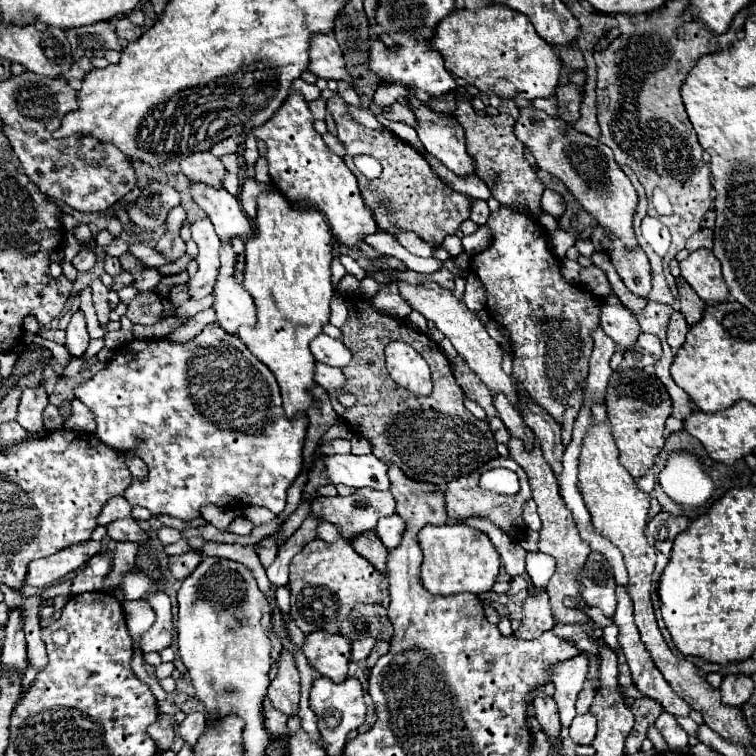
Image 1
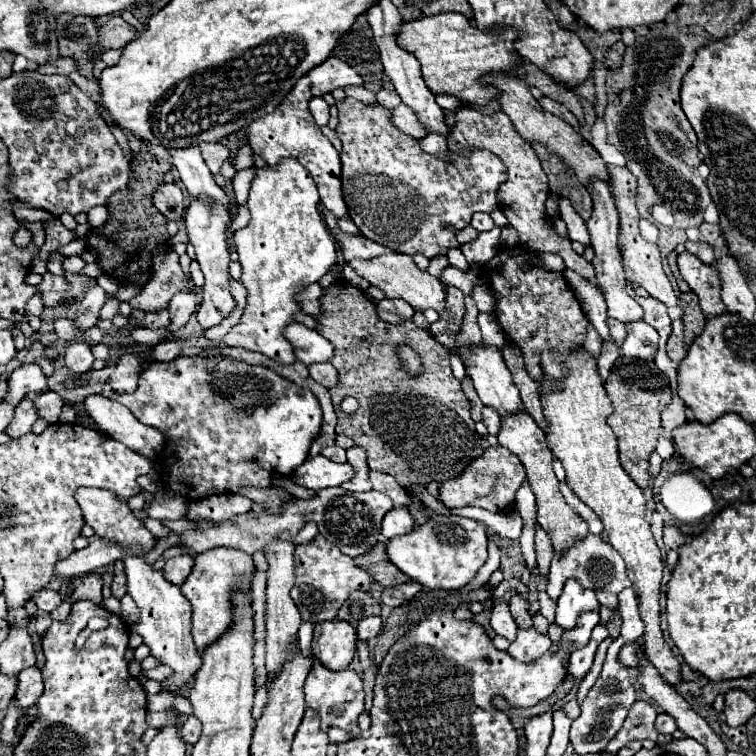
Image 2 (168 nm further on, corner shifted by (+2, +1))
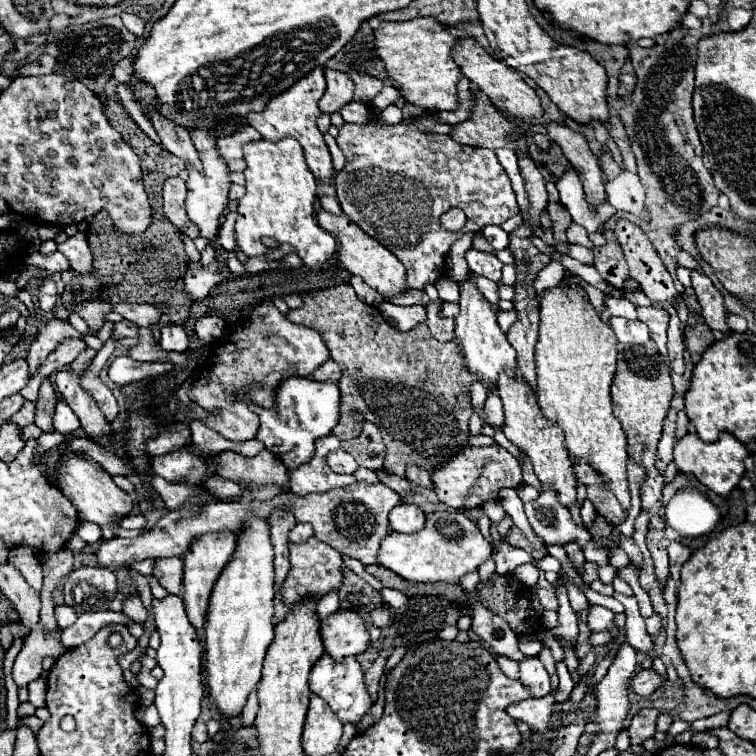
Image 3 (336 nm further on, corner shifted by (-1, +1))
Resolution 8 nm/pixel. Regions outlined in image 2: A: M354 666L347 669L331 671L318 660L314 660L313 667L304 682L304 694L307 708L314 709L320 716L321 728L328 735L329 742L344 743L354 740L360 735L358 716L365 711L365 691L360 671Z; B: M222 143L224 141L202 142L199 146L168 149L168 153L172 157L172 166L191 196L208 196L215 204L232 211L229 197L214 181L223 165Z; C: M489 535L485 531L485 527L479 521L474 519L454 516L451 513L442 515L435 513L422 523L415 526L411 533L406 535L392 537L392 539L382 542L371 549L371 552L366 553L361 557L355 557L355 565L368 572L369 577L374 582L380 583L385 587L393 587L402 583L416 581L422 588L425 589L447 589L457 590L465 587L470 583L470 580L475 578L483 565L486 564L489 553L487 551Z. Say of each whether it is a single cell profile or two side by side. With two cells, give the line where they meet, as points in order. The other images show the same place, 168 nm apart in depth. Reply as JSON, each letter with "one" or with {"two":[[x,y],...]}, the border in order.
{"A":"one","B":{"two":[[199,146],[201,157],[214,175]]},"C":{"two":[[385,542],[384,548],[387,558],[411,579]]}}

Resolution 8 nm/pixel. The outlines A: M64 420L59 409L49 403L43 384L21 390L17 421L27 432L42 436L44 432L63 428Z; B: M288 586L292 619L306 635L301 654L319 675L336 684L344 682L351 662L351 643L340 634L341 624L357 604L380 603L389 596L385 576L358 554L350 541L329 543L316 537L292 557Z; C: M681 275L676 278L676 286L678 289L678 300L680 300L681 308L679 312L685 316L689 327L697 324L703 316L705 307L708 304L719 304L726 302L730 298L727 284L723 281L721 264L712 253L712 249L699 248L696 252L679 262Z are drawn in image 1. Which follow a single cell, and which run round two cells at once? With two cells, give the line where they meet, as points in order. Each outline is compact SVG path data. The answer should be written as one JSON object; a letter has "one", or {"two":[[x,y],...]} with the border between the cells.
{"A":{"two":[[48,402],[43,410],[43,427],[45,431]]},"B":{"two":[[339,633],[329,633],[324,629],[317,629],[306,635]]},"C":{"two":[[681,275],[694,290],[707,304]]}}

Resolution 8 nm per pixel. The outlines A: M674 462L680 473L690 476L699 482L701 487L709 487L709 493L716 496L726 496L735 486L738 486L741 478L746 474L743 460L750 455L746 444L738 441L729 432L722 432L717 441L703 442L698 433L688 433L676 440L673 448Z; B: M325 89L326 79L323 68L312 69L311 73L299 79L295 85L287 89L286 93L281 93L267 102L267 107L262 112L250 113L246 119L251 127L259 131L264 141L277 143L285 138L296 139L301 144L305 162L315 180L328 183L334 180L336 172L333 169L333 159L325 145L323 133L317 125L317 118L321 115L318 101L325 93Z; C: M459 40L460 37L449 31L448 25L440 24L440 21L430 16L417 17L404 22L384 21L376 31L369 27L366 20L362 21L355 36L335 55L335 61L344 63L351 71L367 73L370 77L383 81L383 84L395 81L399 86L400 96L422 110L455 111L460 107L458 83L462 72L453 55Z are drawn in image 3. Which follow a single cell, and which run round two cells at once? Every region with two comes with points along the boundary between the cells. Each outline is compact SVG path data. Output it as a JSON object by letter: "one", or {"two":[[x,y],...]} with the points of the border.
{"A":"one","B":"one","C":{"two":[[374,31],[375,54],[382,61],[383,68],[391,80]]}}

